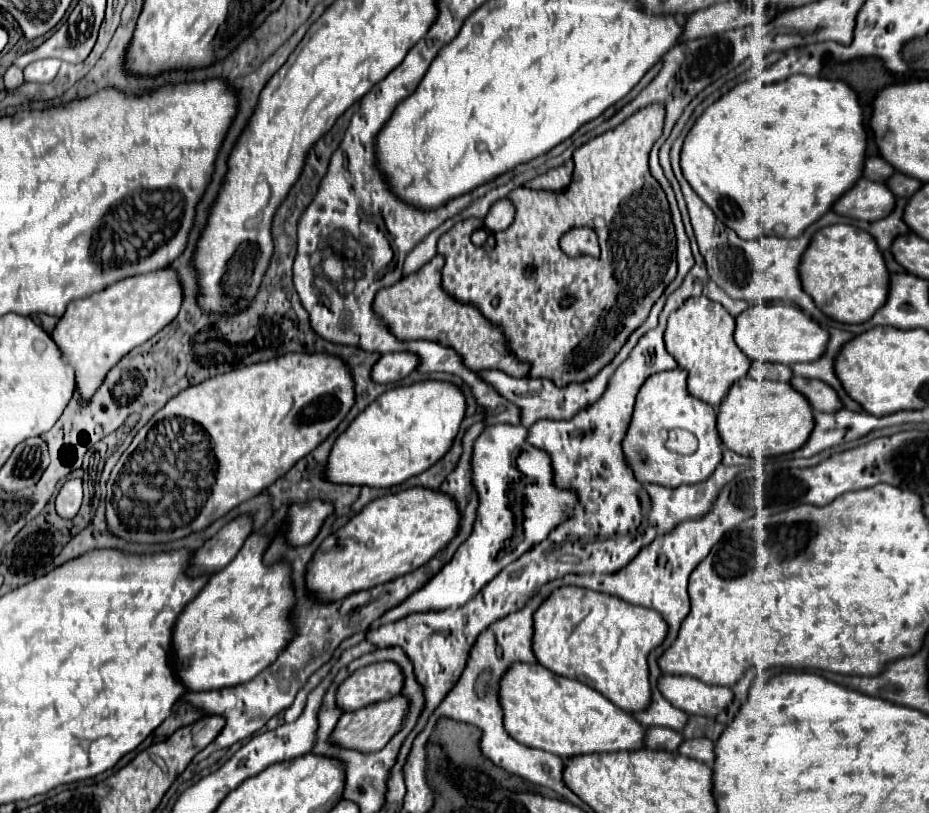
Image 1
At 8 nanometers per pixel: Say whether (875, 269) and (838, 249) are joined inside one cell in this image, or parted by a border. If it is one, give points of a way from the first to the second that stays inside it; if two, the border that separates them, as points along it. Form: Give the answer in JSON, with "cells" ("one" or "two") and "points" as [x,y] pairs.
{"cells":"one","points":[[879,266],[866,258],[851,252]]}

